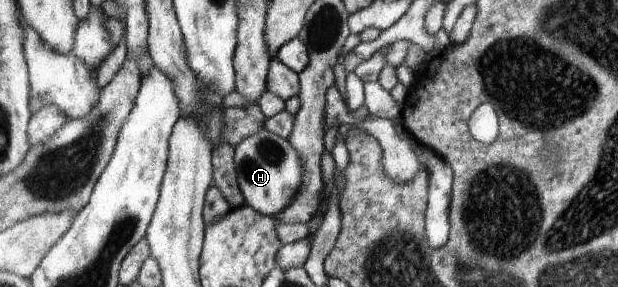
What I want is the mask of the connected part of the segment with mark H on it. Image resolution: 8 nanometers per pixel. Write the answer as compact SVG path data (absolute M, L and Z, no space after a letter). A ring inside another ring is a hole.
M266 129L247 135L234 146L236 178L244 203L266 216L275 216L291 203L303 183L303 163L287 139Z

